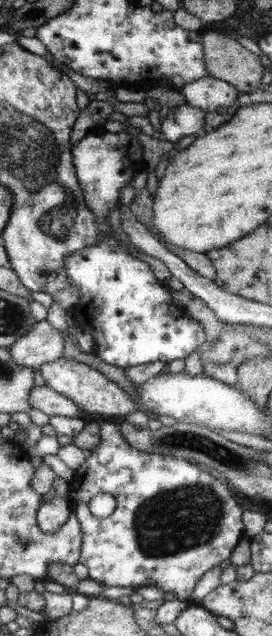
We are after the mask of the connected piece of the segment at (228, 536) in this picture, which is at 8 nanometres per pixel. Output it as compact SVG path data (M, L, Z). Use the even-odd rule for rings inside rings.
M104 421L99 427L99 444L69 481L68 499L72 501L72 510L83 533L79 561L89 569L90 579L106 587L136 589L155 585L164 592L176 593L179 600L191 600L192 590L204 573L228 559L246 535L241 518L243 509L234 499L235 492L199 464L173 455L146 453L128 445L116 423ZM98 493L116 497L116 509L112 515L105 518L92 515L88 502Z

